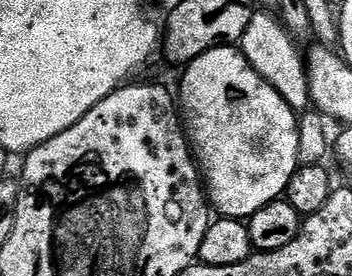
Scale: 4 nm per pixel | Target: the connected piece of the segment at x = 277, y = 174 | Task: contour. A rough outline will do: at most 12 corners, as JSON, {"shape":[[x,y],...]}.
{"shape":[[237,45],[193,58],[180,117],[209,205],[248,220],[300,165],[299,115]]}

